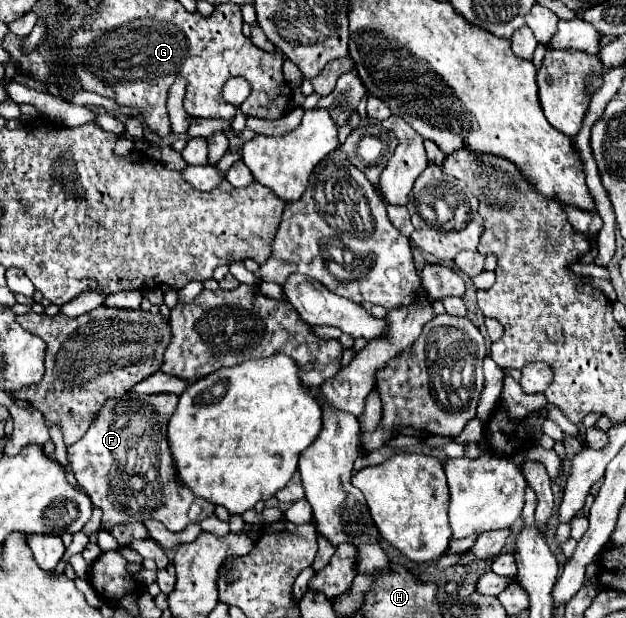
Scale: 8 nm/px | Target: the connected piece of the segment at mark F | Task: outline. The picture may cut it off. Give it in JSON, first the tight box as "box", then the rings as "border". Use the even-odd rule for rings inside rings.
{"box":[67,393,215,531],"border":[[[173,393],[113,397],[99,409],[87,433],[75,445],[67,447],[69,467],[77,483],[91,497],[93,505],[103,511],[103,531],[147,519],[161,521],[169,531],[181,531],[189,523],[213,515],[215,505],[201,501],[201,497],[193,495],[191,489],[185,489],[185,485],[177,481],[177,467],[169,453],[167,437],[167,423],[177,401],[179,395]]]}

